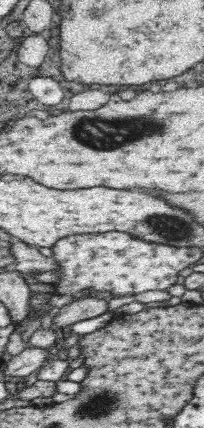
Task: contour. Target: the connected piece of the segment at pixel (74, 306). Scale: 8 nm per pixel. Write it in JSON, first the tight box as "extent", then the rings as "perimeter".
{"extent":[52,298,107,333],"perimeter":[[[85,298],[72,301],[59,308],[59,313],[52,319],[53,328],[62,333],[75,322],[95,318],[95,316],[99,316],[104,312],[107,312],[105,299]]]}

